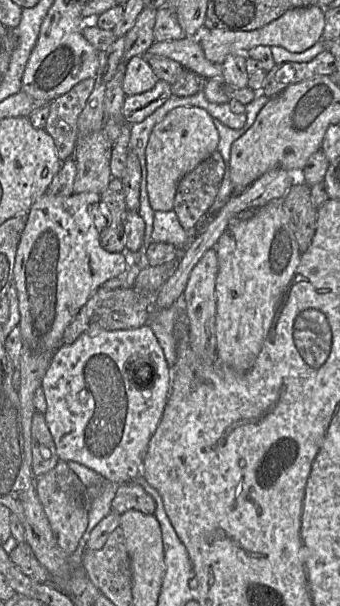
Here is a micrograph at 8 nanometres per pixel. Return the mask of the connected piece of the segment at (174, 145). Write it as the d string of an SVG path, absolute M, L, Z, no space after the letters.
M179 106L157 123L146 146L146 187L154 211L170 211L174 207L177 185L181 178L217 150L219 133L213 118L201 107Z

